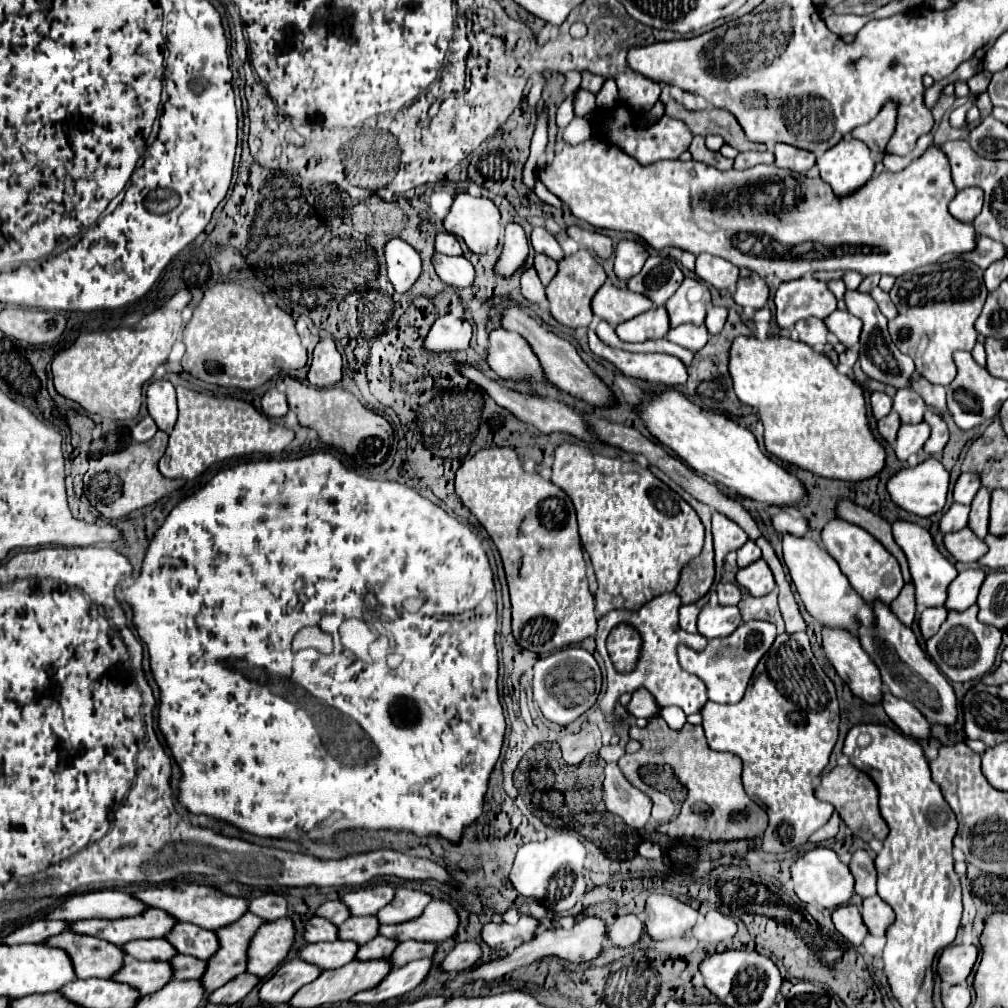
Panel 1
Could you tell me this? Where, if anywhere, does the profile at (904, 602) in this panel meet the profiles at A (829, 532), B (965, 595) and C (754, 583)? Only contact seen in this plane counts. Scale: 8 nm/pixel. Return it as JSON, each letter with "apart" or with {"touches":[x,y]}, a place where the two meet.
{"A":{"touches":[897,595]},"B":"apart","C":"apart"}

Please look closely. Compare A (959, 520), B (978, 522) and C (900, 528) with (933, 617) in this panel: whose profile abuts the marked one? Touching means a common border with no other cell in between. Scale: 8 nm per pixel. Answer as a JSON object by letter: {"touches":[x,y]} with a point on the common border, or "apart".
{"A":"apart","B":"apart","C":{"touches":[932,606]}}

